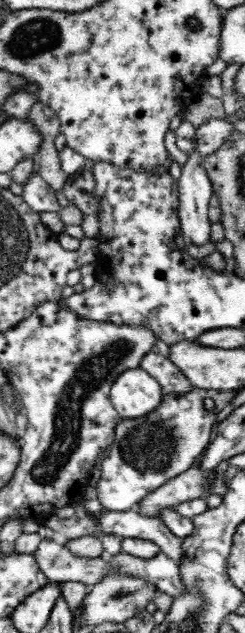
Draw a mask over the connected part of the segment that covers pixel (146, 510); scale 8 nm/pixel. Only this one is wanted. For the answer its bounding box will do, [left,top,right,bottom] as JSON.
[133,467,209,518]

